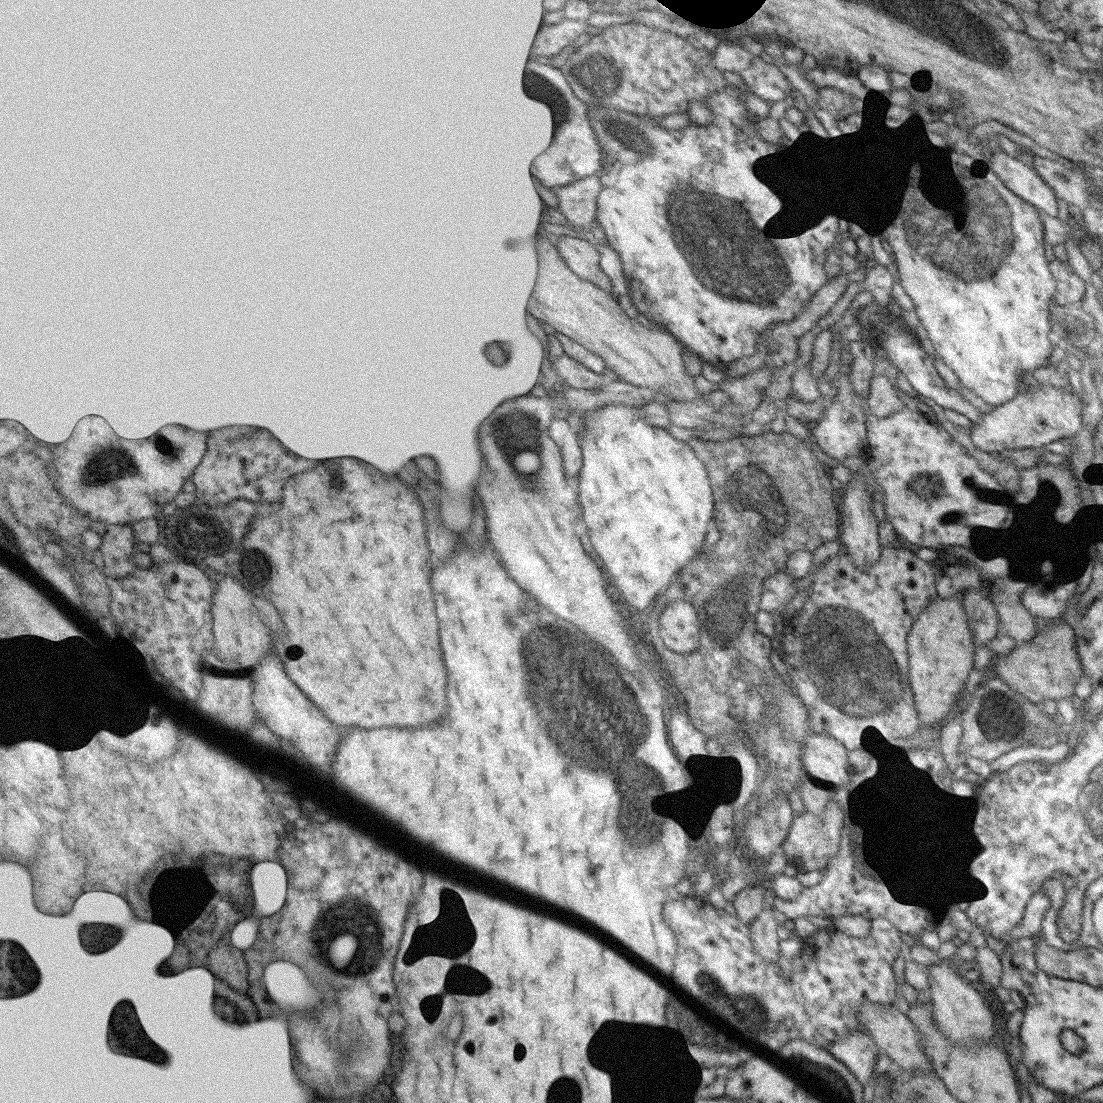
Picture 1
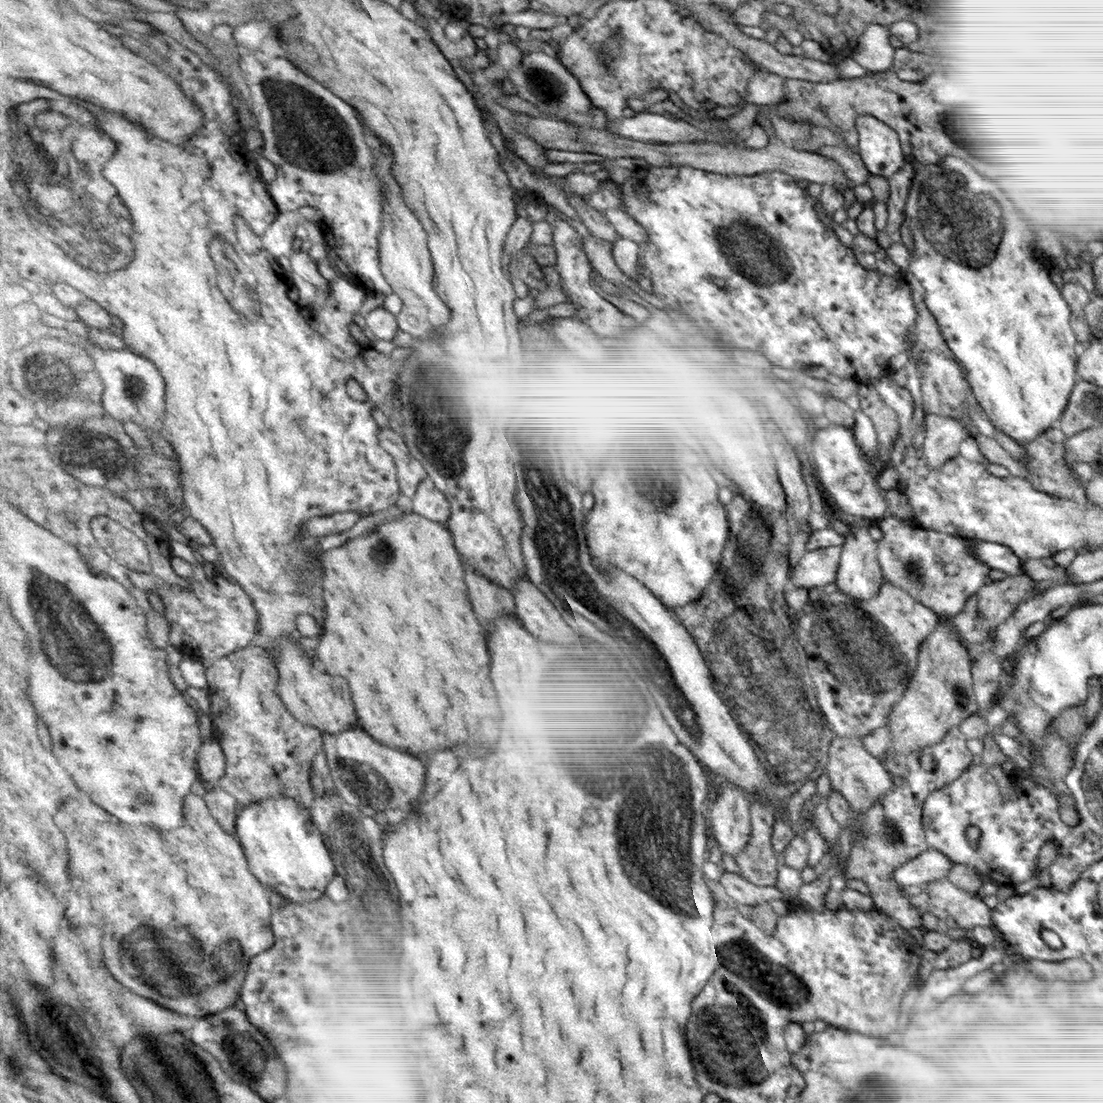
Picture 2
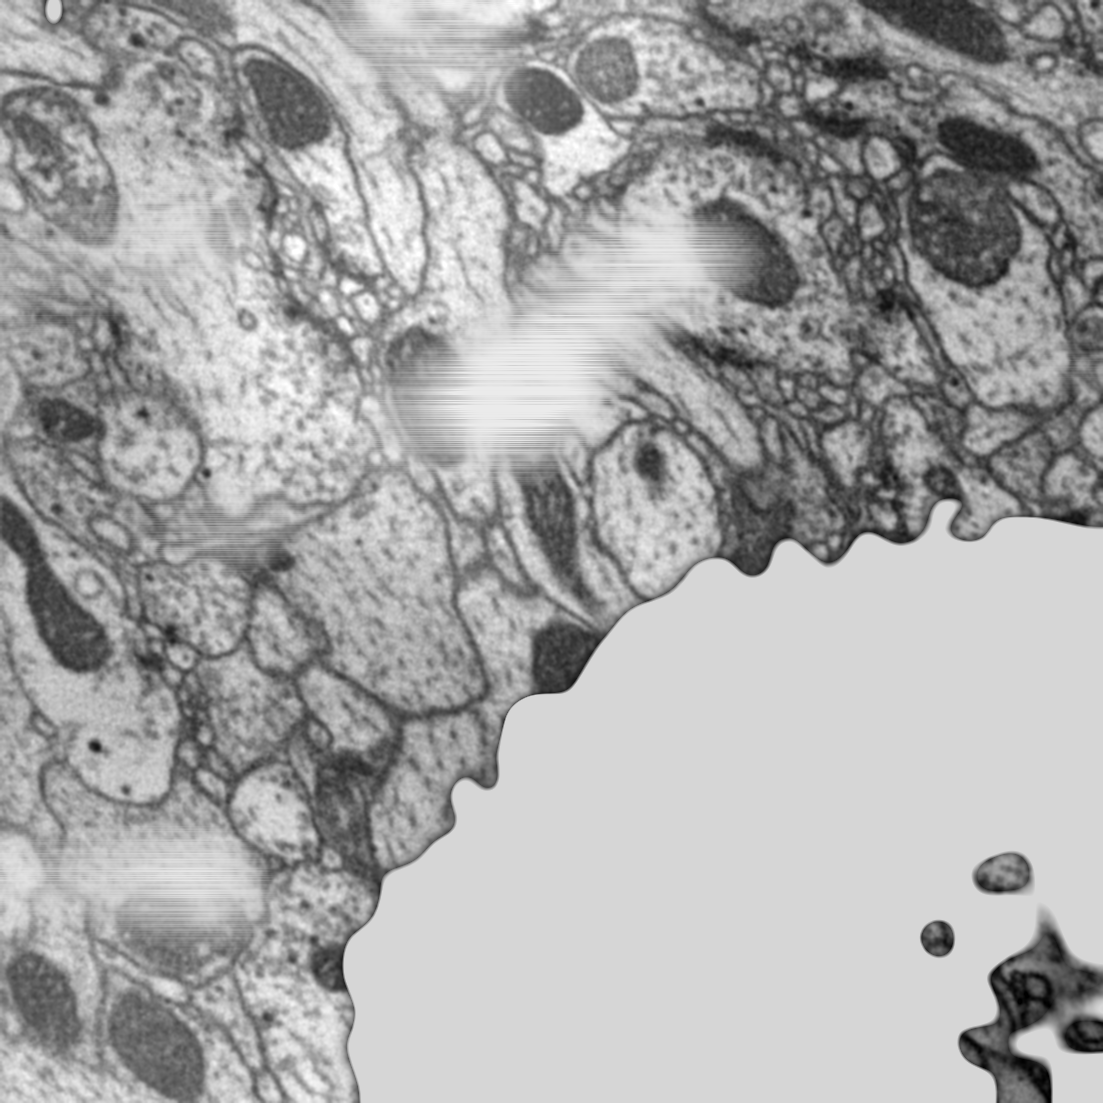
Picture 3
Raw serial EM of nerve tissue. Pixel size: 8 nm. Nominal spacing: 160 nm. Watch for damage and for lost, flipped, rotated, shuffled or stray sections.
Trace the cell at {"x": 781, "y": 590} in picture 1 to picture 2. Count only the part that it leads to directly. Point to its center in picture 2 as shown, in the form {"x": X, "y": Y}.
{"x": 817, "y": 568}

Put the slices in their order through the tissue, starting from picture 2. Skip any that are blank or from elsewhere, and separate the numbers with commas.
2, 3, 1

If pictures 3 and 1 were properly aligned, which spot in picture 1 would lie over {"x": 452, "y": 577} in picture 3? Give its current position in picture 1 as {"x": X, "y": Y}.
{"x": 439, "y": 596}

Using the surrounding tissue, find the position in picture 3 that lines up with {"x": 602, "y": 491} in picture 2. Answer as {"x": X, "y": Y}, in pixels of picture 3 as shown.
{"x": 607, "y": 505}

